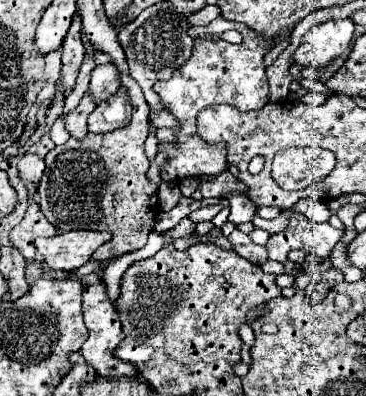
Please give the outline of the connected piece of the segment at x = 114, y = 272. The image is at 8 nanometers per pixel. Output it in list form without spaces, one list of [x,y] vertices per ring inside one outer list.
[[[136,251],[112,259],[112,263],[104,269],[104,283],[106,283],[106,287],[108,287],[108,297],[110,297],[112,303],[114,303],[114,301],[118,299],[118,295],[120,295],[120,279],[122,279],[124,271],[126,271],[134,261],[140,261],[140,255],[136,255]]]

